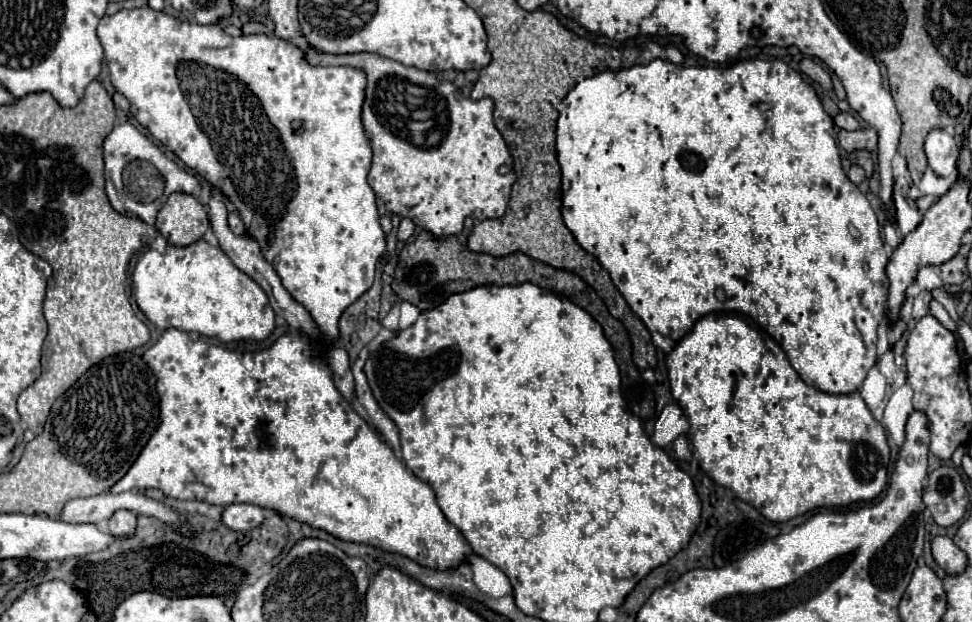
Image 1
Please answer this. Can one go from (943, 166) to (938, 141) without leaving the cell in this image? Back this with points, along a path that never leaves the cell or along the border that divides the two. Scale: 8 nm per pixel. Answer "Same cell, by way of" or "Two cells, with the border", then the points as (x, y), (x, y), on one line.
Same cell, by way of (933, 155)

